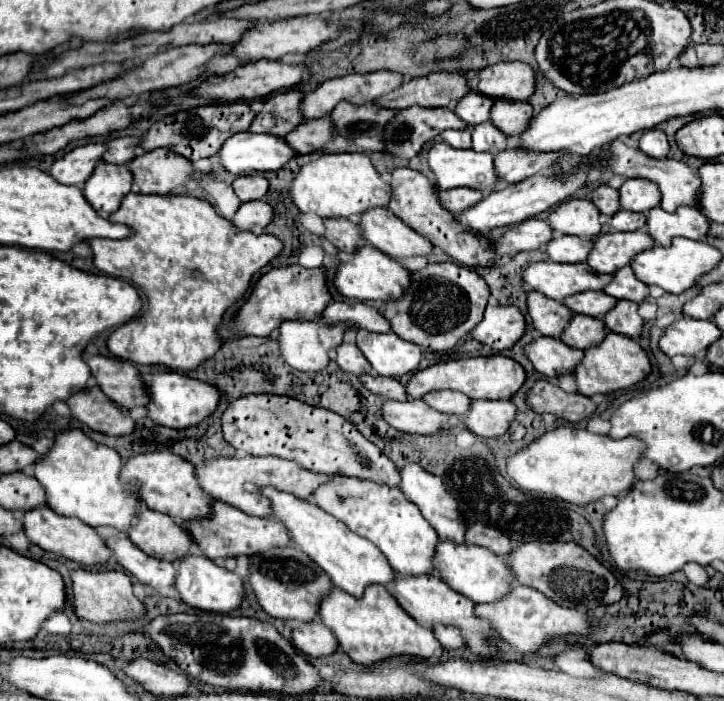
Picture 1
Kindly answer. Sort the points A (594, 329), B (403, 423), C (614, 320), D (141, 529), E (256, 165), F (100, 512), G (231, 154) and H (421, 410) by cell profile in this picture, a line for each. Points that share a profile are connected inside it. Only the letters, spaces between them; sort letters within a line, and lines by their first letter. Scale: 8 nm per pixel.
A
B H
C
D
E G
F

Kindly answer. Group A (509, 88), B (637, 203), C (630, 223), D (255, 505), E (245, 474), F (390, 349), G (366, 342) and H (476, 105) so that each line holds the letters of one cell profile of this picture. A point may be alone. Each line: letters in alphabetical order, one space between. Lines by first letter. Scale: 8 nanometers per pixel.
A
B
C
D E
F G
H

